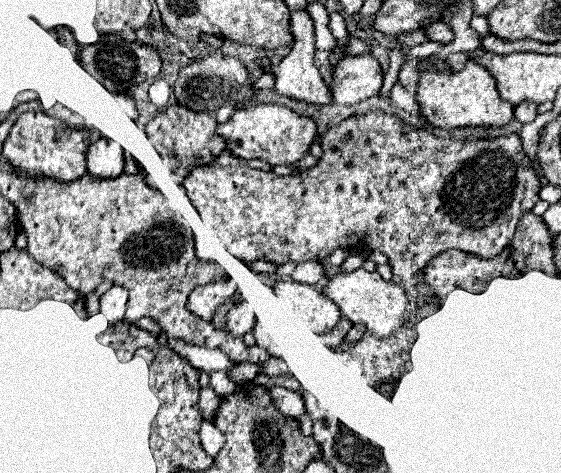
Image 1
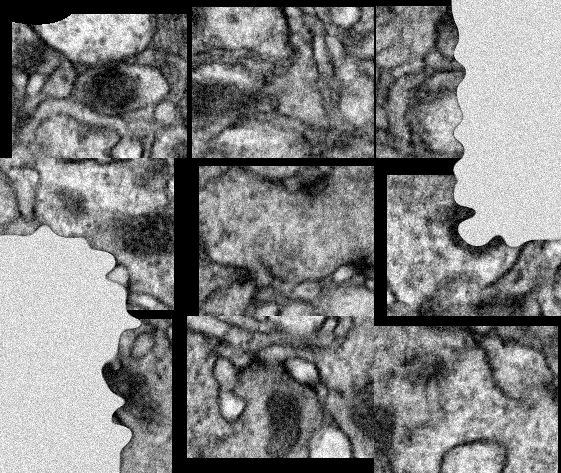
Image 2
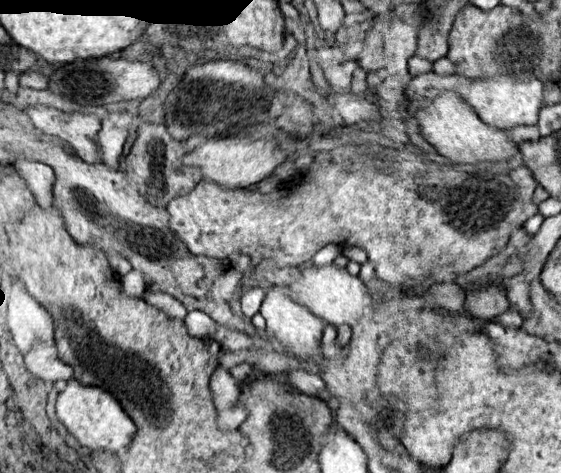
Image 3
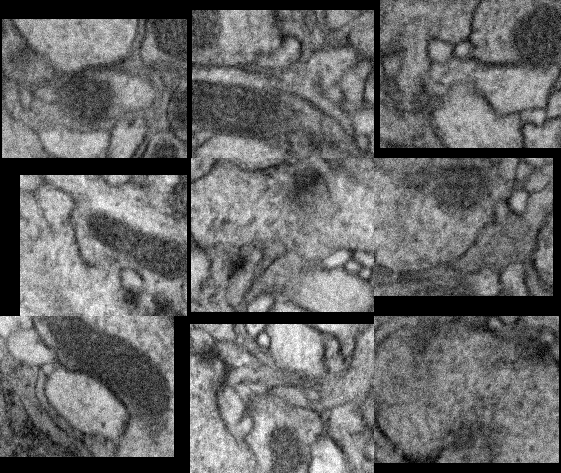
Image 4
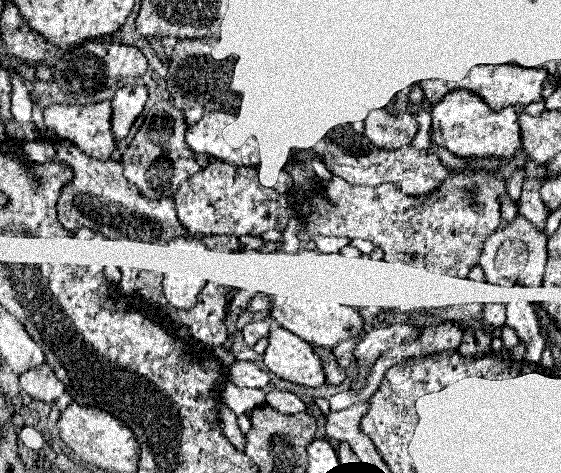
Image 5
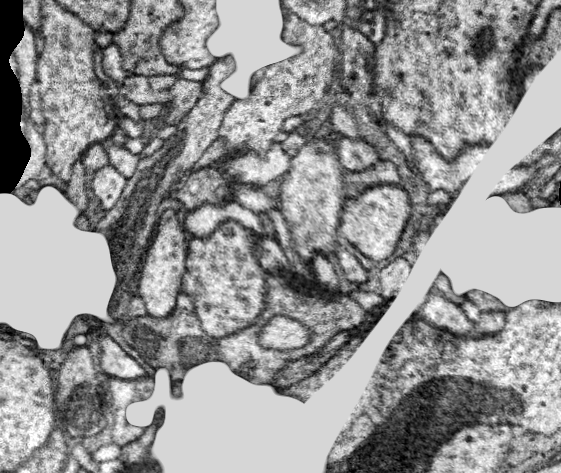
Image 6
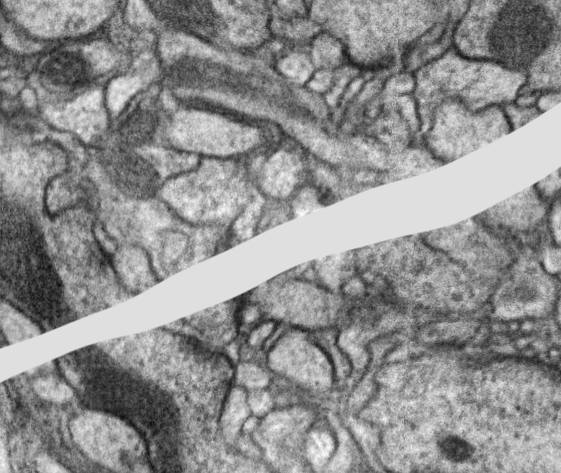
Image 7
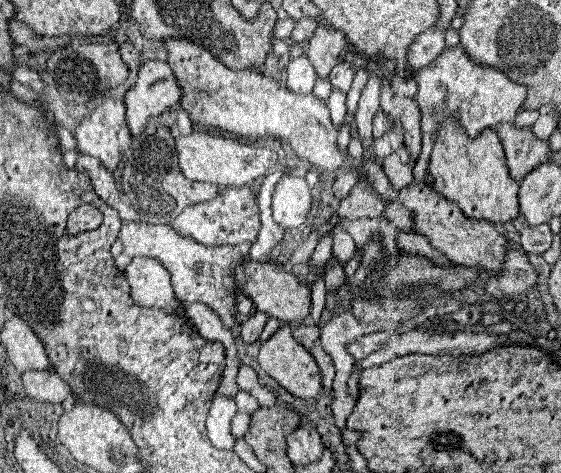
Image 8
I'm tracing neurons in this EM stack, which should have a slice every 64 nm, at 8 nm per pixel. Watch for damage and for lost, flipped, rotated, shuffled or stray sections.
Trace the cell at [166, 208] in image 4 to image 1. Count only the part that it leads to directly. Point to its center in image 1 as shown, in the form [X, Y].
[178, 140]

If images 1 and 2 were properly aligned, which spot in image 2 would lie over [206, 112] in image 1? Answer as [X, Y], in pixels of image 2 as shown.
[209, 120]

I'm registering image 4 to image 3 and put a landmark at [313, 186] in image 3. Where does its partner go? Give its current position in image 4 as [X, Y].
[324, 188]

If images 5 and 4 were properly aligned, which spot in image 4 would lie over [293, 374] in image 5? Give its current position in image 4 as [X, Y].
[296, 366]

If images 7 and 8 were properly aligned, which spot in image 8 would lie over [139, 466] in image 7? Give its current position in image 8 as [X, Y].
[126, 461]

